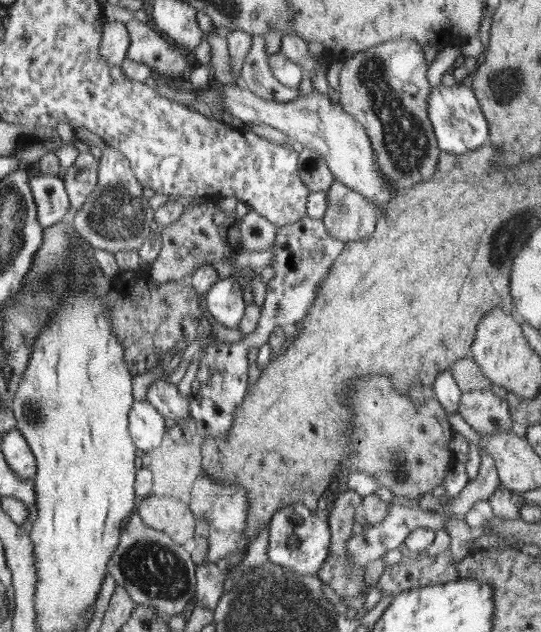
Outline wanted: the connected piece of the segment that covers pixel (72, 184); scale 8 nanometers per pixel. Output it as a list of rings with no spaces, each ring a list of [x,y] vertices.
[[[91,152],[80,153],[75,163],[62,174],[72,212],[78,211],[98,181],[99,160]]]

